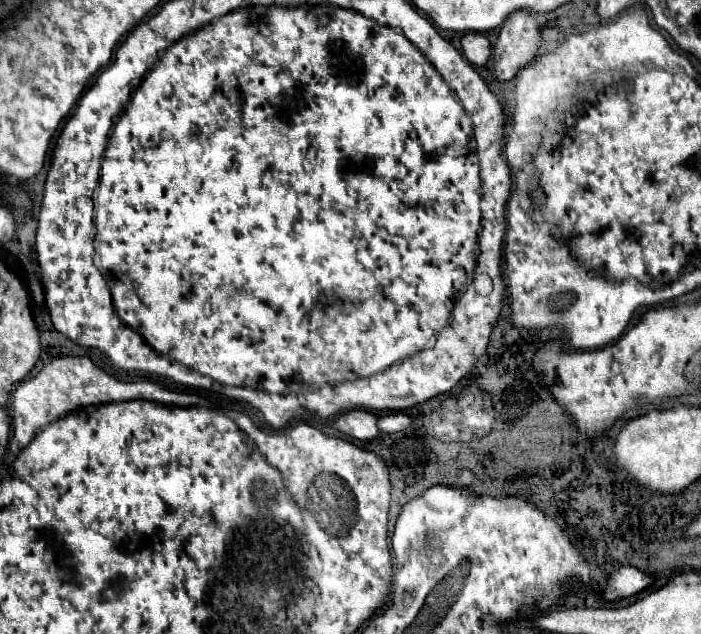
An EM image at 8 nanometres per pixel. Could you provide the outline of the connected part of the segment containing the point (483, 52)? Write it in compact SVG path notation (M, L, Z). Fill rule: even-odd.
M468 32L462 36L462 52L470 64L482 66L490 56L490 42L484 38L484 34Z

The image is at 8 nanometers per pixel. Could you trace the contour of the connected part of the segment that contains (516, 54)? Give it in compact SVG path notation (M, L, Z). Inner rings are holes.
M512 12L500 28L494 44L494 76L500 82L512 80L520 68L536 58L540 46L540 30L528 12Z

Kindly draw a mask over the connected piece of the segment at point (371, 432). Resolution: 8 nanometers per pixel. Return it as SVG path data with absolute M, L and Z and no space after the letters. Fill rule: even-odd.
M350 410L334 420L334 428L358 440L372 440L378 436L376 418L378 416L368 410Z

